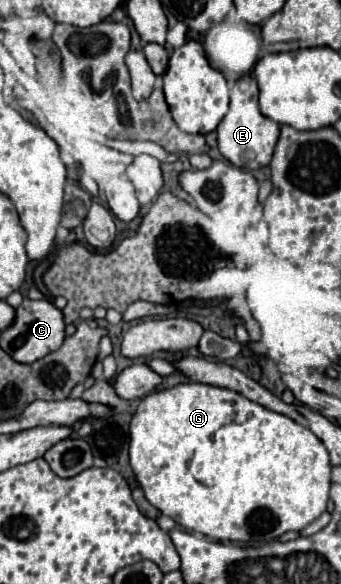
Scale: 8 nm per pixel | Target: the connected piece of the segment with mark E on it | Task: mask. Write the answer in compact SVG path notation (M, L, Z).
M251 74L241 76L233 90L231 90L231 104L229 112L217 126L217 142L219 142L219 152L229 160L233 166L239 166L243 170L257 170L263 168L271 162L273 148L279 140L279 124L269 120L259 112L257 104L257 82Z

